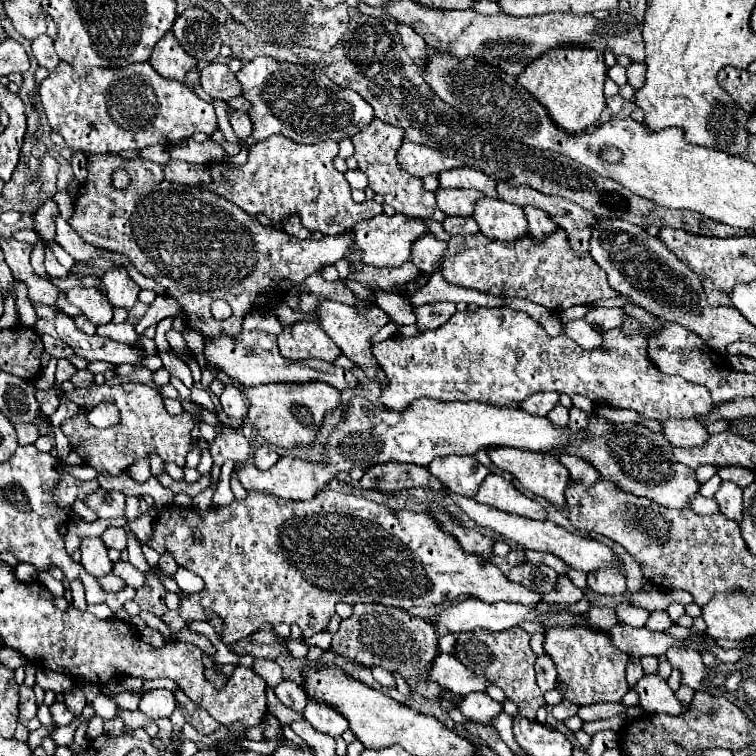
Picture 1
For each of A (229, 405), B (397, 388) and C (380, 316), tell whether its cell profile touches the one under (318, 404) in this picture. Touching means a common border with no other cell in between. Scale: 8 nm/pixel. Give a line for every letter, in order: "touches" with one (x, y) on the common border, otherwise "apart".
A: touches (249, 404)
B: apart
C: apart

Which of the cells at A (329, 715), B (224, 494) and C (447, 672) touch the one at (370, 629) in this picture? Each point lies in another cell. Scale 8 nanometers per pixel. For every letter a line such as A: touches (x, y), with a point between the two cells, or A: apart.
A: apart
B: apart
C: touches (431, 664)

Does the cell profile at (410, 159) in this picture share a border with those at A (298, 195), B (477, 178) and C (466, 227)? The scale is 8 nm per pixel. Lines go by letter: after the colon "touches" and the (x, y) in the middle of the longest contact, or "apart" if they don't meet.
A: apart
B: touches (450, 168)
C: apart

